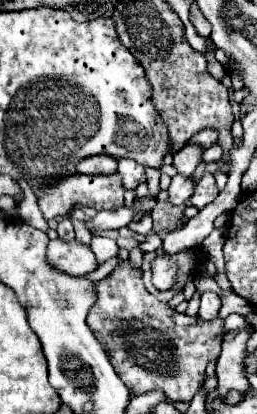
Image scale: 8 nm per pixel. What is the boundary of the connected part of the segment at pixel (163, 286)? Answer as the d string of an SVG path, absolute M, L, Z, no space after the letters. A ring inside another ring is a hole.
M157 258L153 262L153 284L159 290L167 290L175 284L175 270L177 266L173 264L171 258Z

